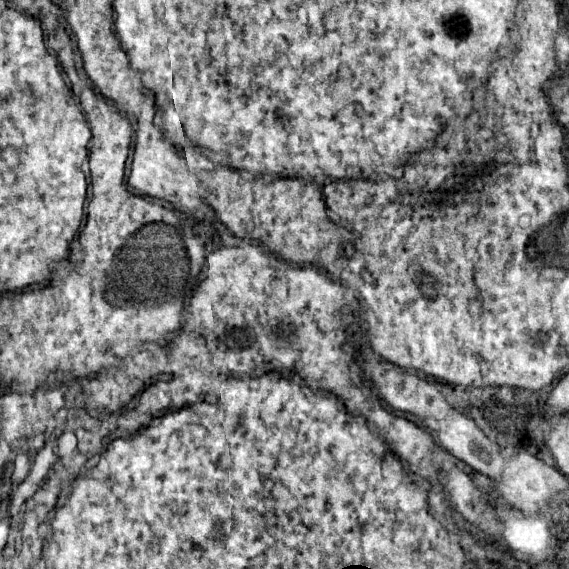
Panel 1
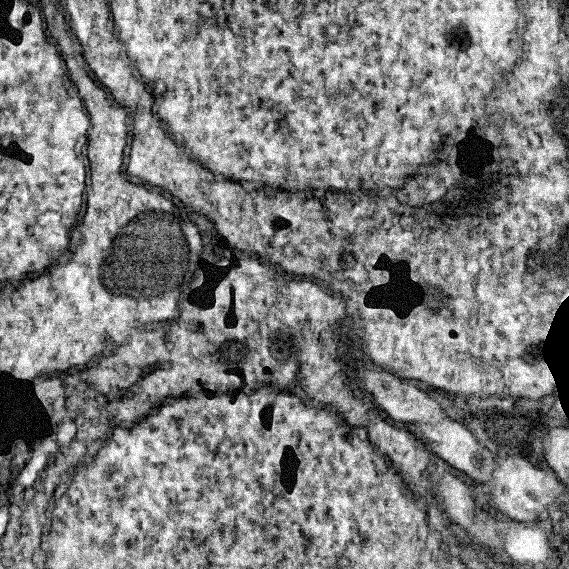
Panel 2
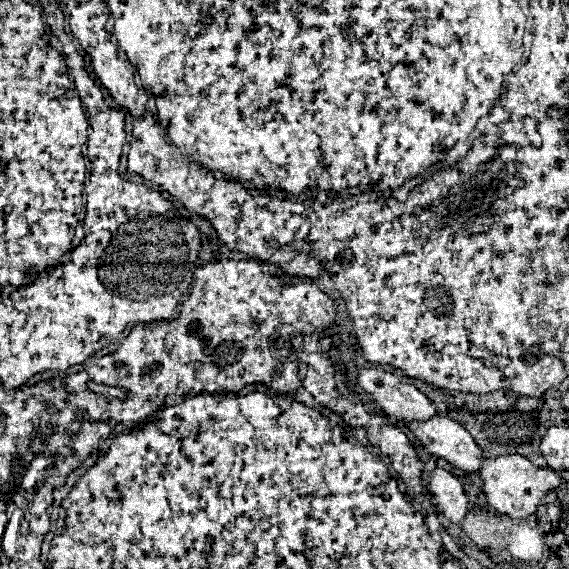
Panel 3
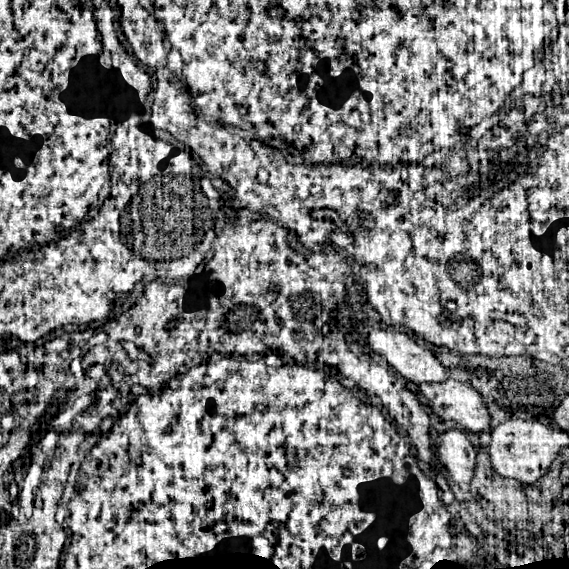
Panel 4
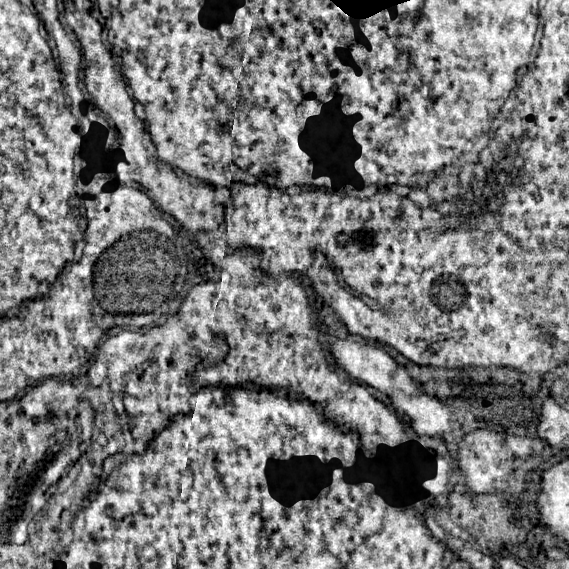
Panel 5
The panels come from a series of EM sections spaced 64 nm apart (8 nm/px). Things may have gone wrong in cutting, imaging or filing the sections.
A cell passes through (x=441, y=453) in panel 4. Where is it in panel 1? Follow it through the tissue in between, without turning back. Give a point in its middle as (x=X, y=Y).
(x=463, y=492)

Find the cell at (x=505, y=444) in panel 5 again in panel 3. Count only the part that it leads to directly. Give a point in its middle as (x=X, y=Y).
(x=512, y=485)

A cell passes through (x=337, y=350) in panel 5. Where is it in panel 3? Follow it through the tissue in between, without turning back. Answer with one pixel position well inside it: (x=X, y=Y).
(x=403, y=401)

